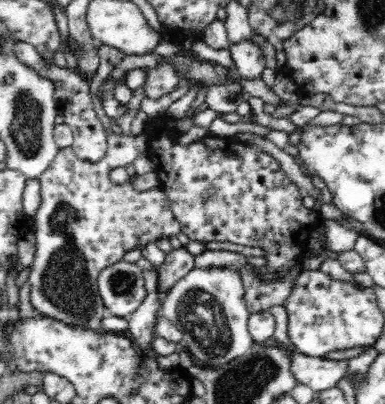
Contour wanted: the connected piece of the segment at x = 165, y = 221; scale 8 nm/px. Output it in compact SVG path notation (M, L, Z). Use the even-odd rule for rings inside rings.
M99 46L100 65L91 79L90 91L93 111L106 129L107 152L97 163L89 163L78 159L72 147L61 149L54 162L39 176L42 199L33 217L36 253L28 277L31 304L41 316L95 331L101 318L108 314L97 289L99 272L121 261L131 248L143 249L149 242L167 239L181 231L179 221L165 203L161 188L137 191L133 183L137 174L124 184L114 184L109 179L113 168L127 166L139 154L148 153L148 138L153 132L146 129L138 136L125 133L119 136L110 129L112 120L106 115L96 93L125 55L114 47Z

